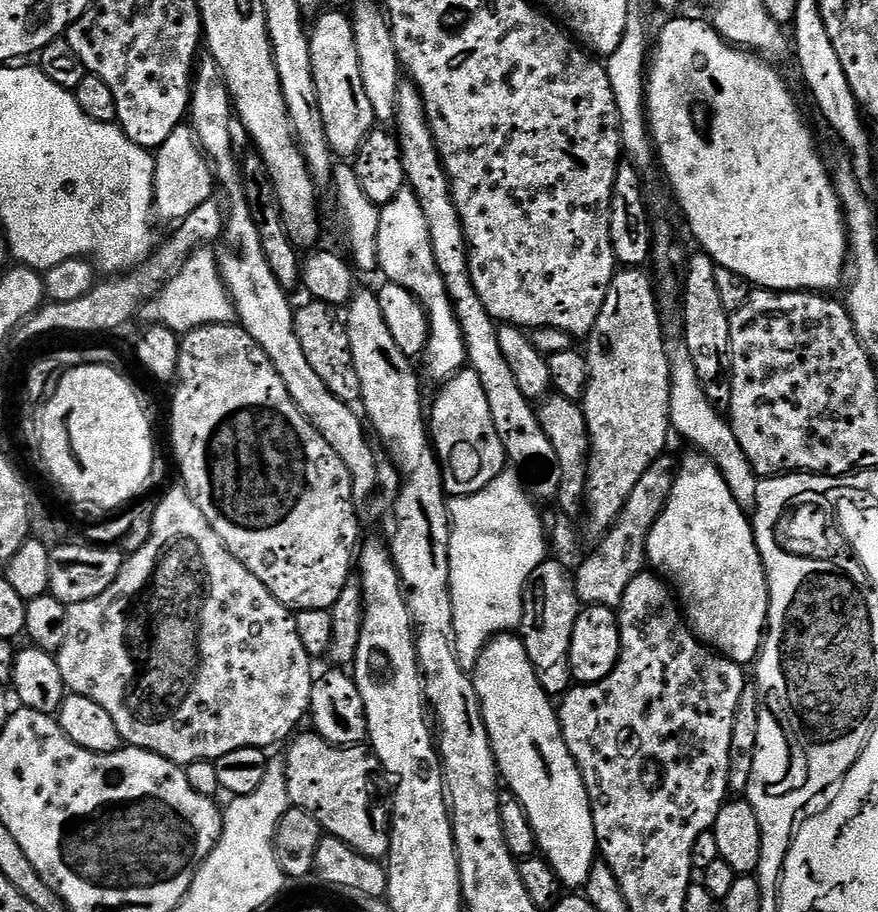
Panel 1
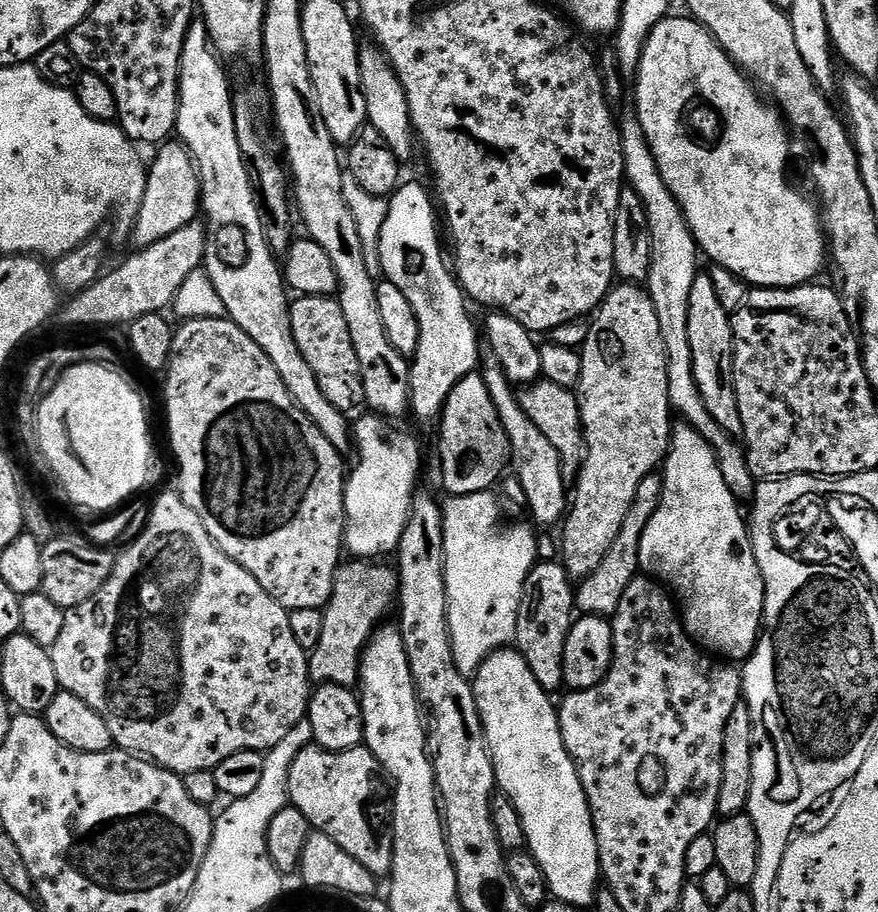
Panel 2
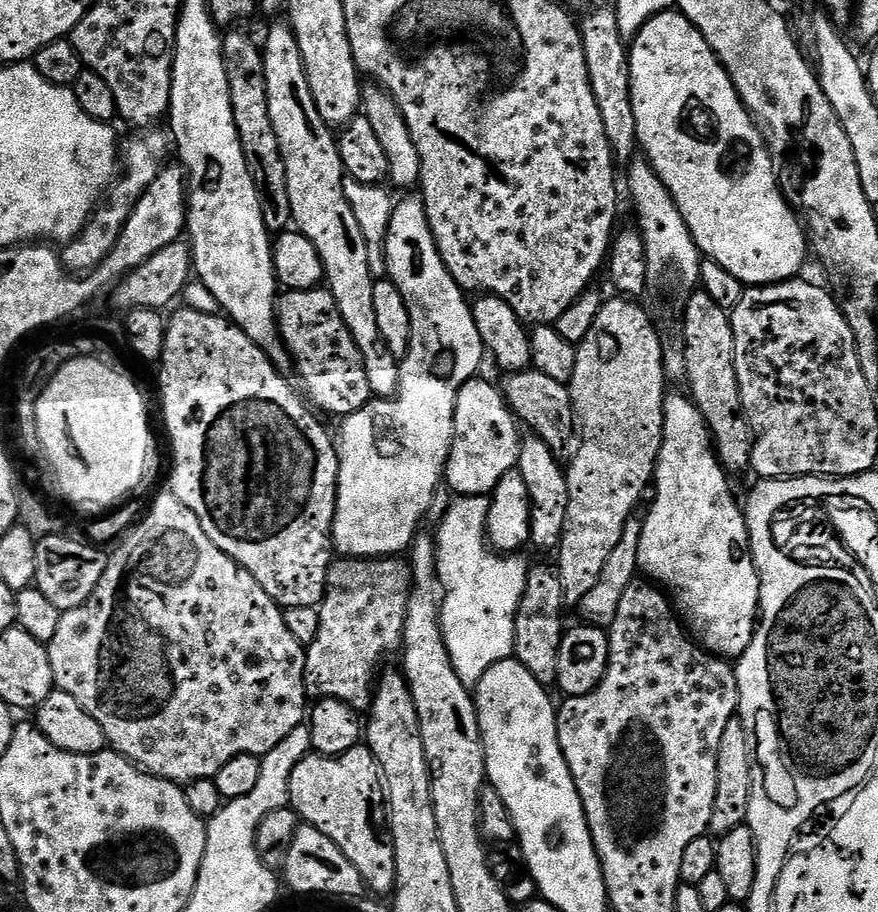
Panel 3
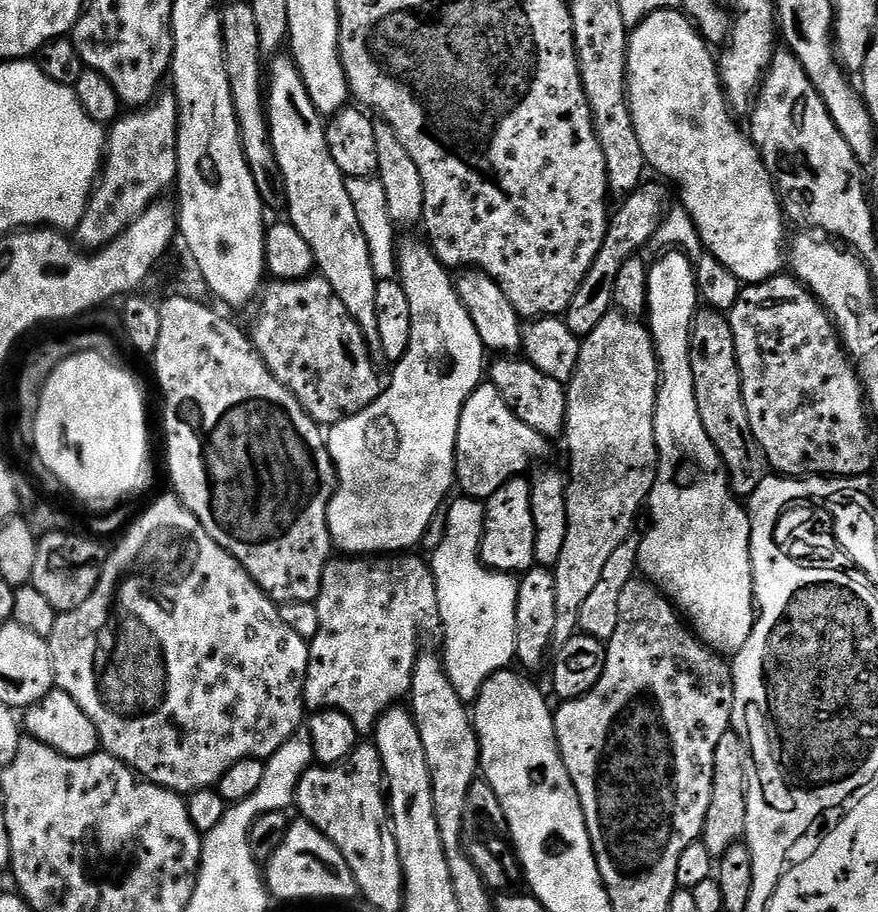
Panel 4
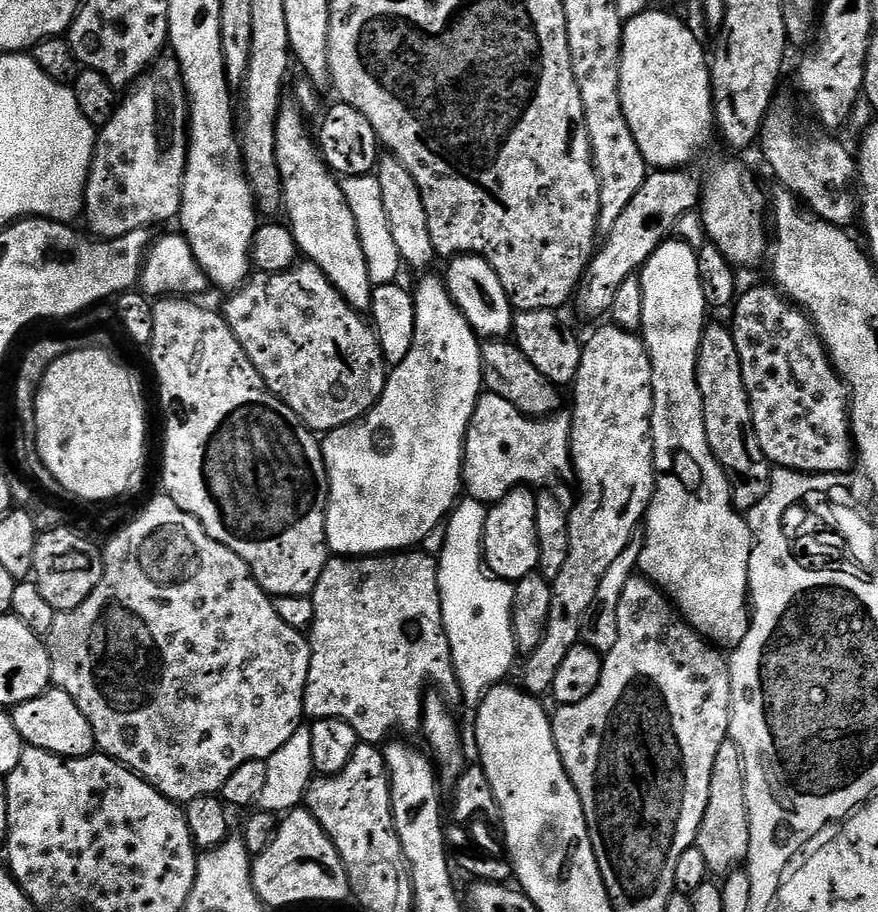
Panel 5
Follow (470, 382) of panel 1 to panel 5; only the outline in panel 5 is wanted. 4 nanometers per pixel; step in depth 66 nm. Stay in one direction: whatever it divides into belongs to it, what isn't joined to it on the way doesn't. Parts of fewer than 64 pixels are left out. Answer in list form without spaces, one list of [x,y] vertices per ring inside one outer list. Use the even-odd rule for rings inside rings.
[[[485,391],[476,402],[476,409],[468,423],[468,433],[464,439],[464,470],[462,488],[471,499],[485,506],[493,505],[497,500],[515,488],[531,486],[544,490],[570,468],[570,416],[560,410],[547,418],[524,416],[517,408],[510,406],[506,398]]]

